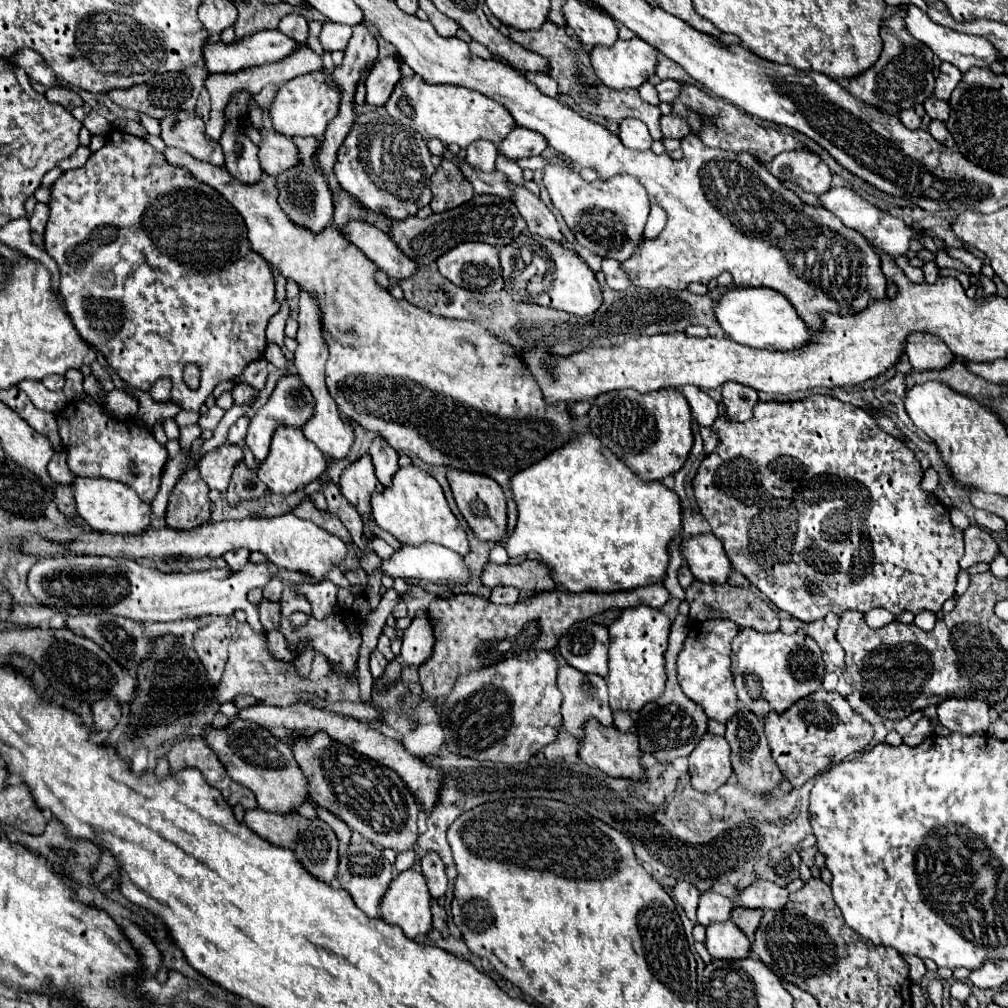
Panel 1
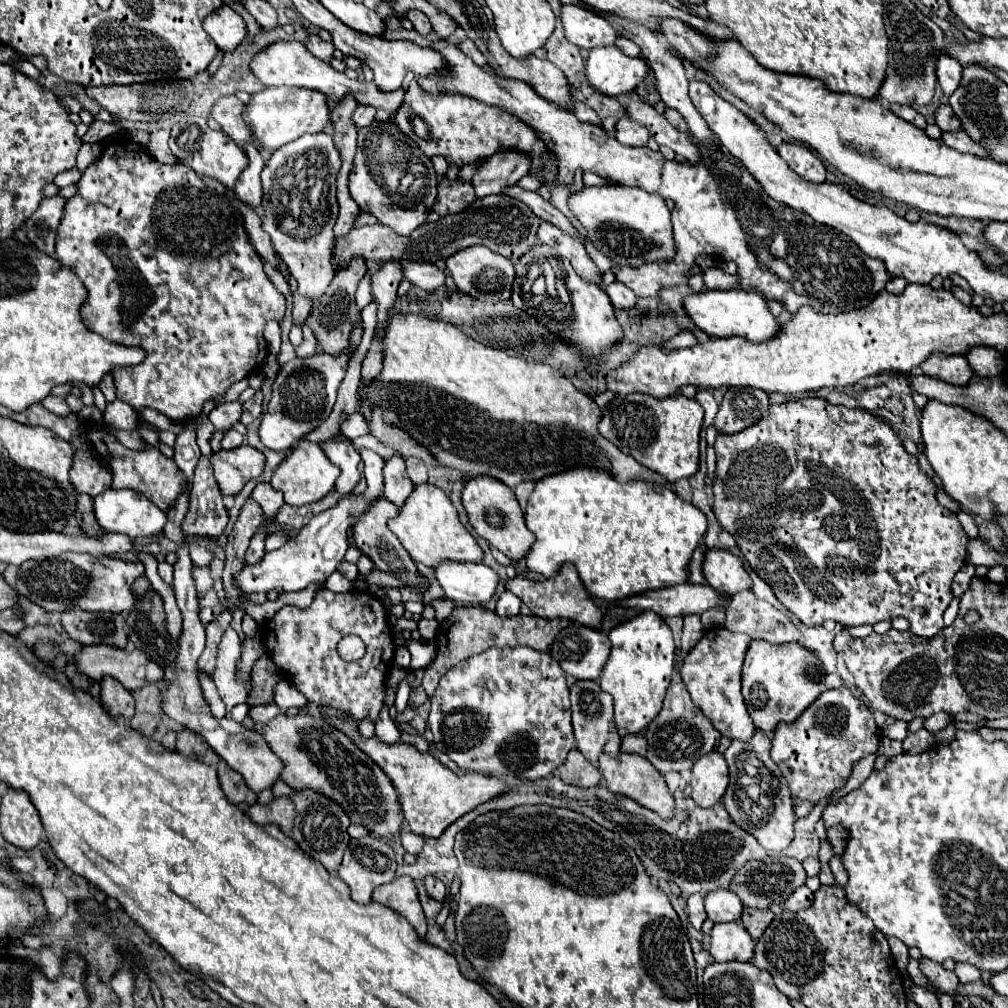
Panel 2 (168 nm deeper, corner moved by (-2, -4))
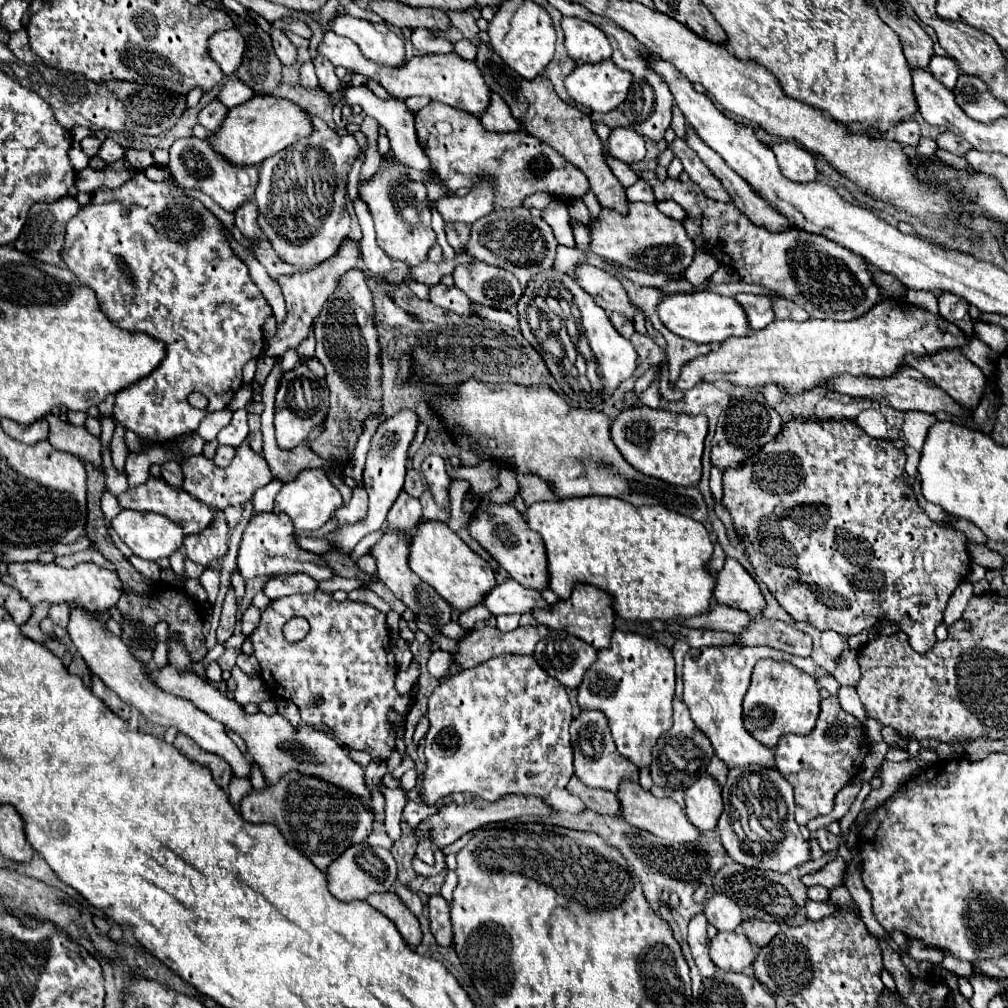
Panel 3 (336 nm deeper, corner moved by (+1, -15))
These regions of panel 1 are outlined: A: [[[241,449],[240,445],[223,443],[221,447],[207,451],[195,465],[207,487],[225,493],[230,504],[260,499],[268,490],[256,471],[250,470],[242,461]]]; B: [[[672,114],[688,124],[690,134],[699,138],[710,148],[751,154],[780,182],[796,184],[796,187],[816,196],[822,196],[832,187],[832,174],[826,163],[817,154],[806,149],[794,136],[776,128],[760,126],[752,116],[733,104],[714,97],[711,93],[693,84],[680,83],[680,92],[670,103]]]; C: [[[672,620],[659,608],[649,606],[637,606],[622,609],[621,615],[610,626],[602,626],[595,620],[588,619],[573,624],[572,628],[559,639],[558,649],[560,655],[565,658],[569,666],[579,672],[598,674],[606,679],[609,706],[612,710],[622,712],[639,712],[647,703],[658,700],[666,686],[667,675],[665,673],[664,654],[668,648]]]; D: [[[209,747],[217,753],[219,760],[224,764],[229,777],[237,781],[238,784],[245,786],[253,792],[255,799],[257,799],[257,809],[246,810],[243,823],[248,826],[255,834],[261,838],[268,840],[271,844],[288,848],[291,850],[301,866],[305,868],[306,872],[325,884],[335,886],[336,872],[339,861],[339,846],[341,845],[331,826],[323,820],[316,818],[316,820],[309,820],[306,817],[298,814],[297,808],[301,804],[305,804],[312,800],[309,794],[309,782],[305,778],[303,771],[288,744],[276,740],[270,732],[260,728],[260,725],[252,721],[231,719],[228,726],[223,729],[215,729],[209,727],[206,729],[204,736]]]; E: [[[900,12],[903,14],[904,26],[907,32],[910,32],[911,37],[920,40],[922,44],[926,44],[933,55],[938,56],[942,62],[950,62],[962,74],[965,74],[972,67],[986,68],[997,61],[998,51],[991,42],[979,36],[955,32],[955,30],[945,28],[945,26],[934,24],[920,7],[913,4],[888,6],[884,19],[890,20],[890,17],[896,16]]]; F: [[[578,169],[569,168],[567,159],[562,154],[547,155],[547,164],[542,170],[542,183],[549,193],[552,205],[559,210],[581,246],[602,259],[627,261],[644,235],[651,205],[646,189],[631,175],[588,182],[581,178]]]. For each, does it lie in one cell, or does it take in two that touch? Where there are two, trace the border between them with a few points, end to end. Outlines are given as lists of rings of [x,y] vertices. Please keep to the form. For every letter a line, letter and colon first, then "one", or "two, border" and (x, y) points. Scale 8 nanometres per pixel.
A: two, border (241, 461), (238, 461), (233, 466), (225, 492)
B: two, border (805, 148), (799, 147), (781, 151), (766, 165)
C: two, border (608, 627), (609, 644), (606, 679)
D: two, border (258, 807), (283, 816), (297, 814)
E: one
F: one

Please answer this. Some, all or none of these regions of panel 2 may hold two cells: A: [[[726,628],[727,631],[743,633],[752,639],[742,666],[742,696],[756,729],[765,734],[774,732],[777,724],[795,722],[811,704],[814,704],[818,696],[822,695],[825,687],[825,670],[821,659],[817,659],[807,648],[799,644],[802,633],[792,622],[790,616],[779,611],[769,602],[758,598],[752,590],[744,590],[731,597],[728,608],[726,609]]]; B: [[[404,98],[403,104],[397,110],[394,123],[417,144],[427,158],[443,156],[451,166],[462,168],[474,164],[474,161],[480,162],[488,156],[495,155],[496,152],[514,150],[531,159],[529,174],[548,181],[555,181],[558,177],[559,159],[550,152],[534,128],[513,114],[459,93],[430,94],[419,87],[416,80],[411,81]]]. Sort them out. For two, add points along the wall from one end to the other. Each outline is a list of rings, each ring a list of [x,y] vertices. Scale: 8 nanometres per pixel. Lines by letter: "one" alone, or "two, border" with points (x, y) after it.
A: two, border (752, 640), (763, 639), (770, 643), (791, 641), (798, 643)
B: one

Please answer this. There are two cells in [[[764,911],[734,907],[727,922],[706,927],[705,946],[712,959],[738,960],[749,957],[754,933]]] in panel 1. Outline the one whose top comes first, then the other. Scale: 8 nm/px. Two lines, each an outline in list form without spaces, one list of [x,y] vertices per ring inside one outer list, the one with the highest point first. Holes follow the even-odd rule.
[[[735,906],[733,911],[731,911],[730,920],[745,933],[748,940],[753,941],[754,933],[759,927],[763,913],[764,911],[760,909],[747,909]]]
[[[730,919],[707,926],[704,943],[712,959],[718,960],[747,958],[752,945],[752,941]]]

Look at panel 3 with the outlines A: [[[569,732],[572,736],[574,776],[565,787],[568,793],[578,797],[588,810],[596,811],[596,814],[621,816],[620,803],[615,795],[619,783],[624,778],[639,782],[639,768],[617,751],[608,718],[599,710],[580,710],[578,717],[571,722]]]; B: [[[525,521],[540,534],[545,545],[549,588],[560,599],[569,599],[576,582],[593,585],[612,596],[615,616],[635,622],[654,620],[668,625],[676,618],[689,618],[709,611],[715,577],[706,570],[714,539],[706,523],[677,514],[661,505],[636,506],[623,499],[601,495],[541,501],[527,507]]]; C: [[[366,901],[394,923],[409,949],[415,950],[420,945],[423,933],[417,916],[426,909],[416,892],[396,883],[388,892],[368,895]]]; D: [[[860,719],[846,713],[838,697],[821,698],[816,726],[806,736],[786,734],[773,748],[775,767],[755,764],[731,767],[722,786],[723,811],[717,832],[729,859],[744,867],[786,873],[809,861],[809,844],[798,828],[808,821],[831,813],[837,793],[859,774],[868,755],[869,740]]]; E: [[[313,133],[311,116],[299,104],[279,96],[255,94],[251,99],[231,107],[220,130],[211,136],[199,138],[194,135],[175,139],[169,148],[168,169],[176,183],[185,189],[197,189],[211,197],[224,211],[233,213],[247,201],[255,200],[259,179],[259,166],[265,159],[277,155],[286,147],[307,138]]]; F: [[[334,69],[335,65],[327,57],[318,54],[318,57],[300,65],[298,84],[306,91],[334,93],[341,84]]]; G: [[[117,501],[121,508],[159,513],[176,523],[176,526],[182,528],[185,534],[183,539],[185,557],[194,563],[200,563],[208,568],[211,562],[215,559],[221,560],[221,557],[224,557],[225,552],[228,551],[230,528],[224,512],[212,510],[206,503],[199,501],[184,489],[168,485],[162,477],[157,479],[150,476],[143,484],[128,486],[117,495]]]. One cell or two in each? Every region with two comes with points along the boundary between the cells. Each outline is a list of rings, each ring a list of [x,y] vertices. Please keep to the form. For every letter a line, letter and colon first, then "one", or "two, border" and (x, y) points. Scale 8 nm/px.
A: two, border (574, 776), (588, 786), (606, 788), (614, 794)
B: one
C: two, border (394, 889), (403, 904), (417, 915)
D: two, border (775, 767), (792, 788), (795, 804), (794, 819), (798, 826)
E: two, border (208, 137), (209, 143), (231, 162), (237, 165), (258, 166)
F: two, border (311, 61), (317, 81), (325, 91)
G: two, border (213, 510), (212, 520), (203, 529), (185, 535)

